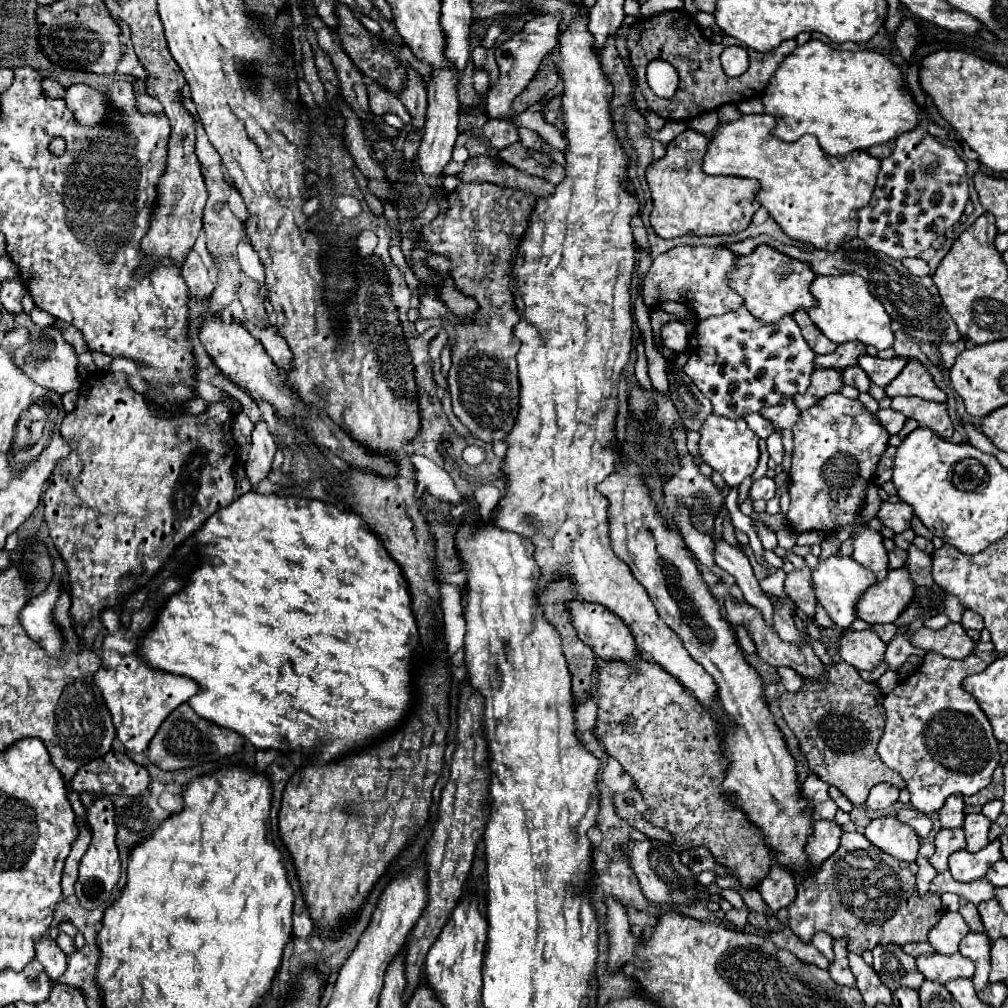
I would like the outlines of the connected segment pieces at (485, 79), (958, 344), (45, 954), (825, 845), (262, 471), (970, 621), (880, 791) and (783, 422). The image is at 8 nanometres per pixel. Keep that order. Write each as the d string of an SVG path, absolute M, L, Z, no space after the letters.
M477 69L473 75L473 85L475 85L475 91L483 97L489 89L489 75L483 69Z
M961 339L961 341L955 341L955 343L941 343L939 349L941 349L941 363L943 363L943 367L951 369L955 359L957 359L957 355L965 349L965 341Z
M43 937L35 943L35 957L45 967L45 973L51 981L57 981L67 969L67 955L59 949L59 945L51 937Z
M815 821L813 823L813 833L805 845L809 867L821 865L825 859L829 859L837 851L841 833L843 831L835 821Z
M259 419L253 429L251 453L247 459L247 479L251 481L251 485L257 485L261 479L267 477L275 451L277 451L277 443L273 441L267 421Z
M963 611L961 625L965 629L977 629L977 631L981 631L983 629L983 617L979 613L975 613L975 611Z
M879 783L871 789L869 797L867 797L867 807L879 811L879 809L889 809L897 803L899 799L899 789L895 789L895 785L887 785L887 783Z
M785 399L775 407L761 409L761 415L769 419L775 425L775 429L793 429L799 423L799 413L801 411L793 403L793 399Z

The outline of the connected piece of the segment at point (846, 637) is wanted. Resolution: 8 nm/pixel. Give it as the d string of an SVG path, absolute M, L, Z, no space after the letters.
M871 629L867 631L843 631L841 637L841 657L859 671L873 671L885 657L887 643Z

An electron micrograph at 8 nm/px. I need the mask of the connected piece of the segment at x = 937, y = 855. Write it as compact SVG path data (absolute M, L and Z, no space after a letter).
M941 829L935 835L935 853L929 859L929 863L937 869L937 871L945 871L947 869L947 859L951 853L965 849L965 831L963 829Z

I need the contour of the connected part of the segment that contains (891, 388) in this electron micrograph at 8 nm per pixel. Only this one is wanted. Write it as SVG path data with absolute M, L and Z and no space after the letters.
M909 359L907 365L903 367L903 373L899 373L899 377L895 377L895 381L891 381L891 385L885 387L887 397L905 397L905 395L915 395L927 401L937 401L937 403L945 403L947 395L943 389L939 389L929 373L929 369L919 361L919 359Z

